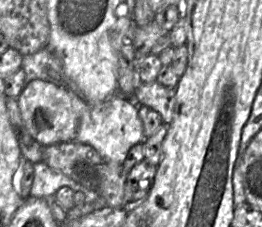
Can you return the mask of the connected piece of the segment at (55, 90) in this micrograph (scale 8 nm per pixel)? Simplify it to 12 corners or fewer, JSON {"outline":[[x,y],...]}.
{"outline":[[35,79],[17,97],[41,145],[74,141],[80,99]]}

